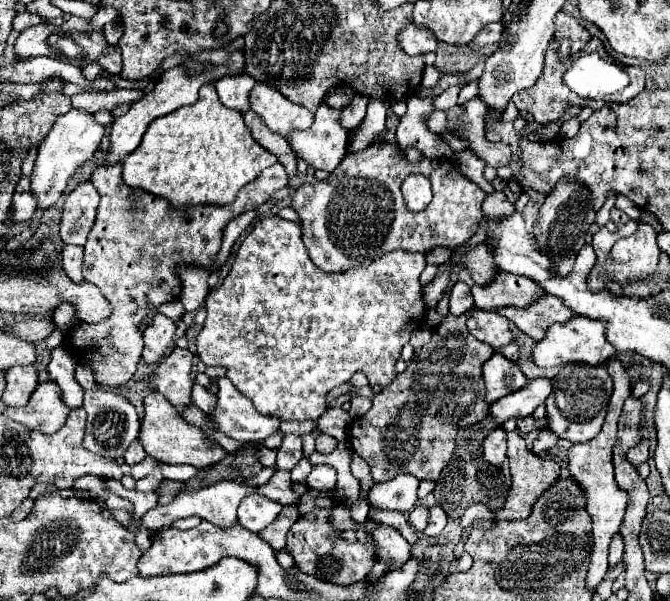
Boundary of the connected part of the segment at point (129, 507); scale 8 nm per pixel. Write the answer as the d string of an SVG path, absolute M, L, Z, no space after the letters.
M108 491L108 495L106 495L106 503L108 503L110 509L124 509L124 511L128 511L130 515L134 515L134 505L132 505L128 499L122 499L122 497L114 495L112 491Z

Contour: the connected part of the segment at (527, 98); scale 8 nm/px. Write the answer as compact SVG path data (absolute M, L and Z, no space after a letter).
M552 41L548 51L546 51L546 61L544 61L544 71L542 75L538 77L538 83L534 83L534 87L526 89L526 91L520 91L514 95L514 103L518 109L524 109L528 113L534 115L534 121L538 123L546 123L546 121L556 121L556 119L562 119L562 115L572 109L572 107L590 107L590 109L600 109L604 107L604 103L608 103L608 99L584 99L584 97L578 97L576 93L572 93L566 85L564 85L564 79L562 79L562 73L564 73L564 65L566 61L558 61L556 57L556 43Z

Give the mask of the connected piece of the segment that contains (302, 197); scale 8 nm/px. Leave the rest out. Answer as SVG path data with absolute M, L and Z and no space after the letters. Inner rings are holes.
M374 143L366 151L346 155L342 163L336 167L336 171L330 175L330 179L304 183L302 187L298 187L296 193L292 195L292 207L298 211L302 219L302 239L310 259L322 271L336 273L336 271L346 271L350 267L366 267L380 255L396 249L426 255L434 247L454 249L458 245L464 245L478 231L478 221L484 215L480 209L484 197L486 193L476 183L462 177L458 167L448 159L422 159L420 163L410 163L398 153L396 145ZM412 173L420 173L428 177L434 191L434 199L430 207L426 207L422 213L410 213L402 201L400 185Z

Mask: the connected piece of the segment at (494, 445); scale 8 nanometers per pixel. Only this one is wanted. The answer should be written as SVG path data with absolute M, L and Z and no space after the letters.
M502 427L490 431L482 441L482 459L492 465L502 465L506 461L506 431Z

